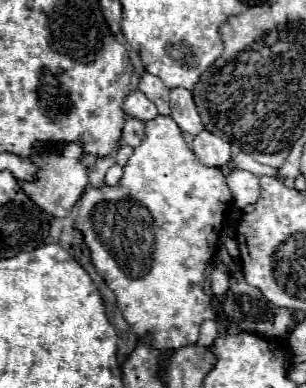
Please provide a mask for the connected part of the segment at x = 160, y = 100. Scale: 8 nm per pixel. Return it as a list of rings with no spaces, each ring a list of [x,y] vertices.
[[[142,72],[140,82],[138,82],[138,90],[144,92],[150,100],[154,100],[160,114],[164,114],[164,116],[170,114],[170,106],[168,106],[170,90],[164,86],[164,82],[158,76],[152,76],[150,72]]]

